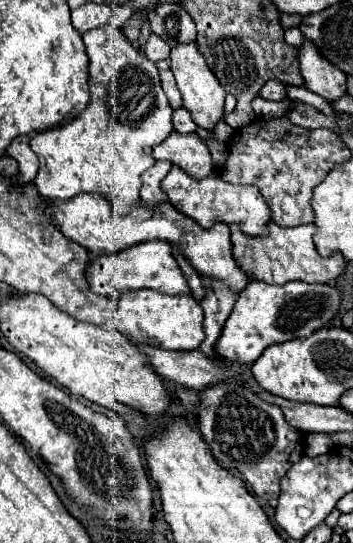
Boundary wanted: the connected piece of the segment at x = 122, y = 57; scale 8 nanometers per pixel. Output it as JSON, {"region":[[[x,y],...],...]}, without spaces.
{"region":[[[104,25],[84,33],[82,39],[90,57],[90,103],[80,117],[60,127],[40,131],[30,139],[30,147],[40,159],[34,185],[38,193],[50,201],[68,201],[80,193],[100,193],[110,201],[114,215],[126,215],[140,199],[140,175],[156,163],[150,155],[144,153],[144,149],[162,143],[172,133],[172,107],[168,105],[168,99],[162,91],[156,65],[132,47],[122,29]]]}

